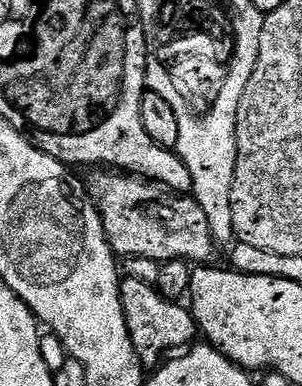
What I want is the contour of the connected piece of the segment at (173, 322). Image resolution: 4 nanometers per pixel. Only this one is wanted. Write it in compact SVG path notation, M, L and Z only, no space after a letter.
M127 276L122 281L122 306L132 347L136 347L136 355L144 367L157 367L163 364L175 351L193 346L199 336L200 330L194 321L194 314L185 304L164 299L158 294L155 286L140 283L140 279Z

